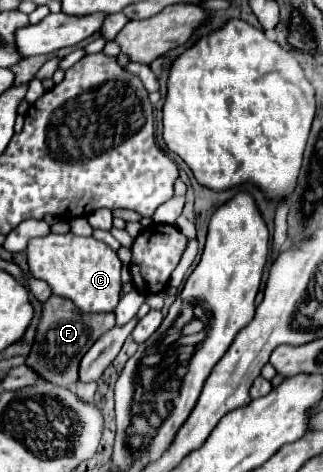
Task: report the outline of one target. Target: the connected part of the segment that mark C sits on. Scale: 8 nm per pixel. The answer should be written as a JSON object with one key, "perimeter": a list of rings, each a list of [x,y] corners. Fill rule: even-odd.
{"perimeter":[[[69,234],[33,238],[27,246],[27,260],[33,278],[49,284],[53,294],[69,298],[81,312],[113,312],[121,298],[121,260],[105,242]]]}

